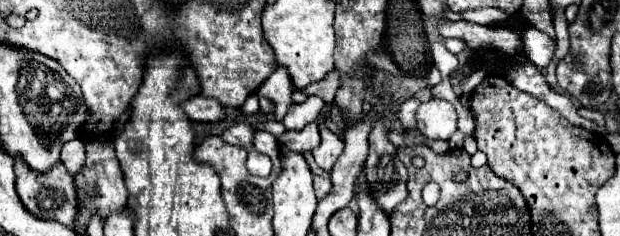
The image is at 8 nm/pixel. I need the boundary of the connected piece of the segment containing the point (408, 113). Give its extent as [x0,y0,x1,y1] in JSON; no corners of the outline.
[399,97,421,129]

